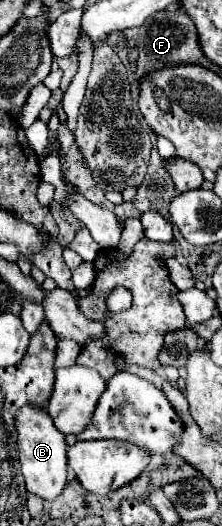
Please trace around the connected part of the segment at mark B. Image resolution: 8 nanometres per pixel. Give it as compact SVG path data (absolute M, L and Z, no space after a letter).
M26 405L18 411L16 417L16 429L18 429L18 453L20 453L20 465L22 475L26 481L26 489L46 501L54 501L64 485L66 485L66 441L64 435L58 433L54 423L50 421L50 415L44 409L36 409Z

